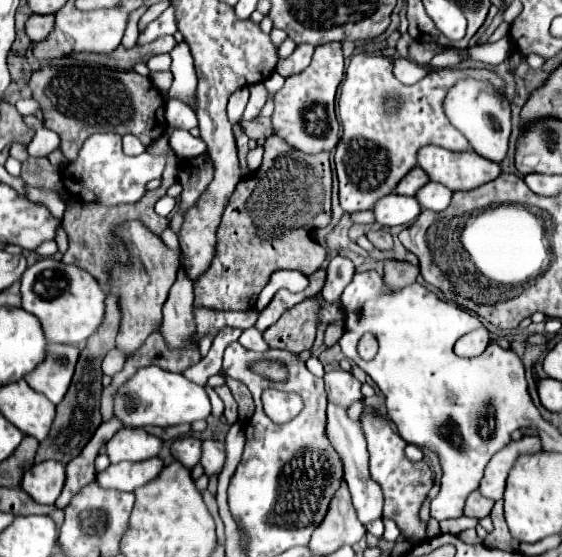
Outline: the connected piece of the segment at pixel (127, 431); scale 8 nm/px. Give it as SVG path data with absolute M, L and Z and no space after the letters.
M121 427L111 441L107 441L107 457L111 463L121 461L145 461L157 457L163 441L159 437L149 435L145 429Z

